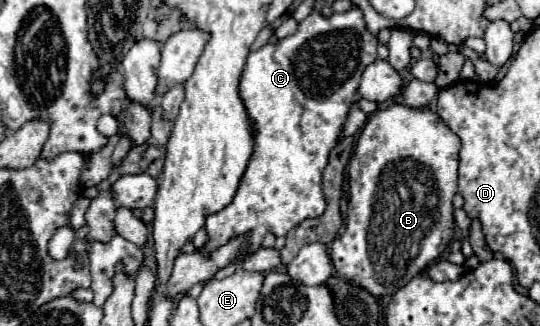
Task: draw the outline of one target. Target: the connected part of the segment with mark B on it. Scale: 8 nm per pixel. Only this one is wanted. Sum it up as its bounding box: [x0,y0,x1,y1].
[330,104,460,298]

